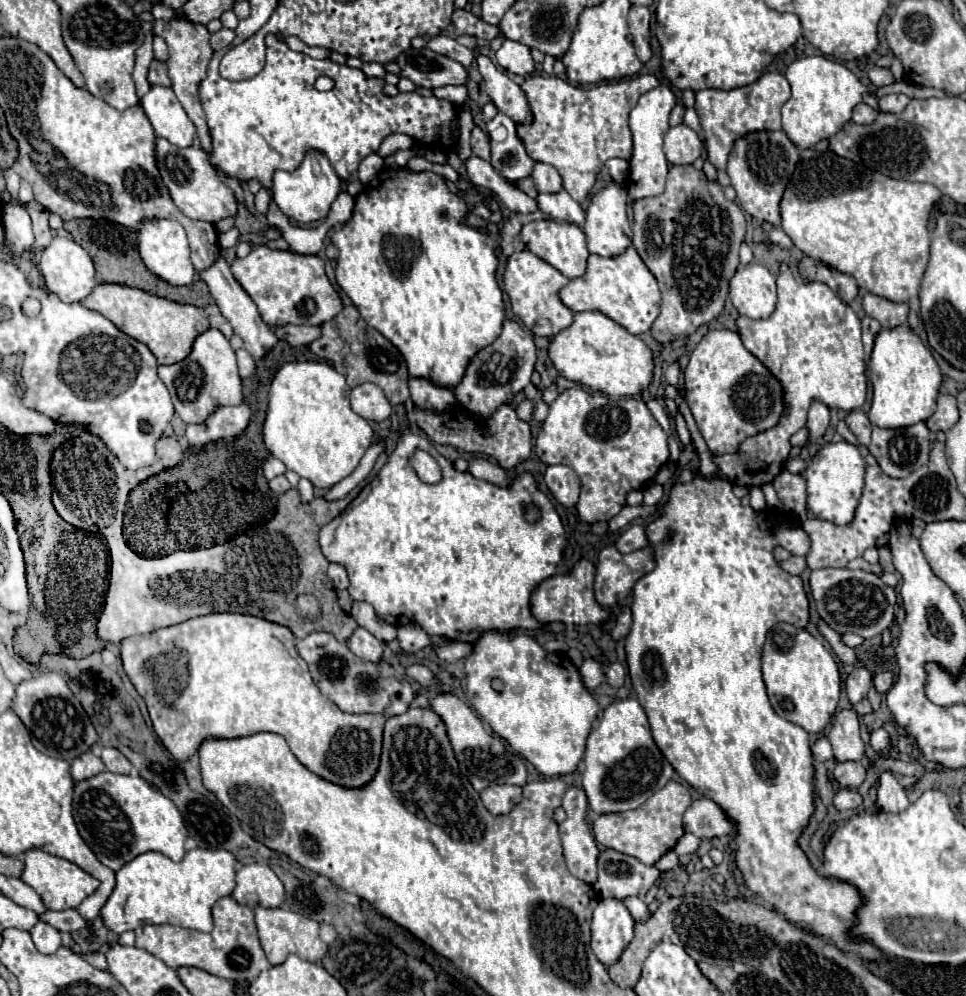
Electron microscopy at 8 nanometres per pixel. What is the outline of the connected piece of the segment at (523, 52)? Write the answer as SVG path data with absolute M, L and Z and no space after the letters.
M505 40L503 46L495 52L495 58L501 68L505 68L507 72L513 72L513 74L527 76L535 70L535 62L531 58L529 46L515 42L515 40Z

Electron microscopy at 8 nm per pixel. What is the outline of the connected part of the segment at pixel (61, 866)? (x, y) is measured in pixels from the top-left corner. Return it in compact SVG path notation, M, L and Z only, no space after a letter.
M29 850L25 852L25 872L21 876L43 900L49 910L65 910L65 908L77 908L87 896L91 896L99 888L99 880L81 870L77 864L57 858L53 854L47 854L43 850Z

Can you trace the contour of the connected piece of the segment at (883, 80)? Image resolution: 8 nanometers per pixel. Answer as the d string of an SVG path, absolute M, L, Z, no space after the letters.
M873 66L869 70L869 80L875 84L875 86L885 86L885 84L893 84L895 78L891 74L889 68L879 68L879 66Z

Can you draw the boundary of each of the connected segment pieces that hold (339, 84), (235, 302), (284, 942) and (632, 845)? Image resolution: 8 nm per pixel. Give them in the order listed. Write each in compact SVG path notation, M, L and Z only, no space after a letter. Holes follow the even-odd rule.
M275 34L267 36L267 64L261 74L249 80L229 82L219 76L219 62L225 52L227 50L223 48L213 54L207 76L199 84L199 98L211 134L209 162L221 174L243 184L249 180L261 182L271 196L267 222L281 232L291 252L317 254L323 248L327 230L331 228L329 222L323 222L317 228L291 226L289 216L283 214L273 200L273 174L277 170L295 170L309 148L325 152L337 176L347 180L369 152L379 150L381 142L389 134L403 132L415 140L433 142L441 132L441 142L447 134L447 150L453 144L451 122L455 120L457 110L447 100L435 96L423 98L417 92L397 94L391 98L383 92L383 78L367 78L359 68L349 68L347 64L337 64L333 60L315 60L301 52L293 52ZM321 74L335 80L331 92L315 90L313 82Z
M217 256L215 262L213 262L209 268L205 268L205 270L201 270L201 272L197 272L197 274L199 274L199 278L209 286L209 292L211 292L211 296L215 298L215 302L217 302L221 314L231 322L233 332L235 332L237 336L241 336L241 340L245 342L245 350L247 350L253 358L261 358L267 350L271 350L271 348L277 344L277 336L275 336L275 334L269 330L269 326L261 320L255 302L253 302L251 296L241 288L241 284L235 280L235 276L231 274L231 268L229 268L229 264L223 260L223 256Z
M255 908L255 924L259 932L261 946L267 954L267 960L277 966L287 960L289 954L297 954L303 960L309 962L321 962L321 958L327 954L327 944L319 938L319 924L311 918L305 918L303 914L285 910L285 908Z
M669 780L639 808L597 816L597 820L593 822L593 836L599 846L635 856L643 864L653 866L683 836L683 814L691 804L693 804L693 798L689 788L681 782Z

